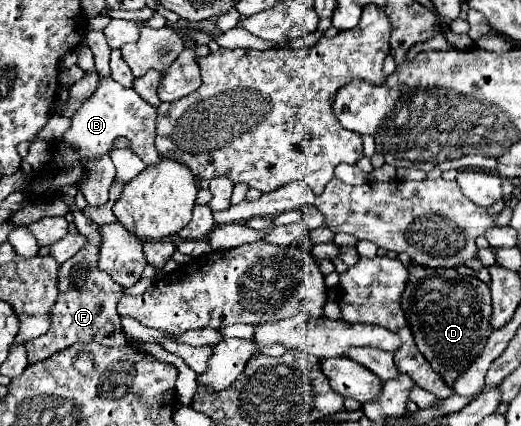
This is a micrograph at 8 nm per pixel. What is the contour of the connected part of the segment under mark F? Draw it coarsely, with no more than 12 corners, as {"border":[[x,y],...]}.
{"border":[[63,186],[87,246],[59,266],[51,330],[25,344],[31,364],[71,344],[125,346],[123,296],[97,266],[99,226]]}

